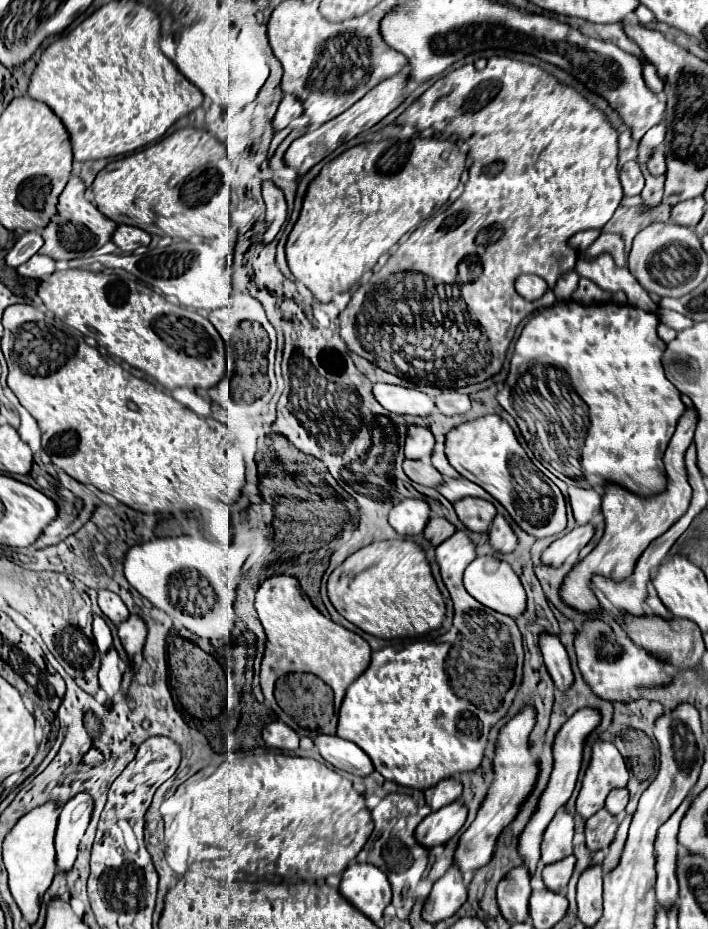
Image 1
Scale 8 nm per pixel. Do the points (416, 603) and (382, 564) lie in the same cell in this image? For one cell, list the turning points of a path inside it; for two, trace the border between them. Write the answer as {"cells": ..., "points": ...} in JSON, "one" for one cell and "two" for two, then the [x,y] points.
{"cells":"one","points":[[394,589]]}

